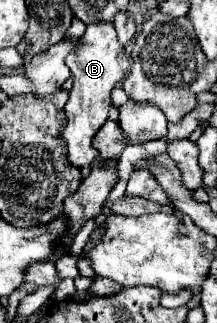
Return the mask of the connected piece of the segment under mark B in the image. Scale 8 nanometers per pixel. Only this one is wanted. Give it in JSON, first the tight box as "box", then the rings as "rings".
{"box":[62,22,130,168],"rings":[[[98,22],[88,24],[84,36],[80,38],[80,44],[72,54],[66,56],[66,64],[72,70],[74,86],[70,90],[70,98],[64,106],[66,112],[66,126],[62,130],[66,148],[68,148],[68,160],[76,168],[86,168],[94,162],[98,156],[96,148],[92,146],[92,140],[96,132],[104,126],[108,120],[108,110],[112,106],[112,90],[118,82],[124,80],[130,68],[130,60],[126,56],[124,46],[118,42],[116,30],[112,22]]]}

